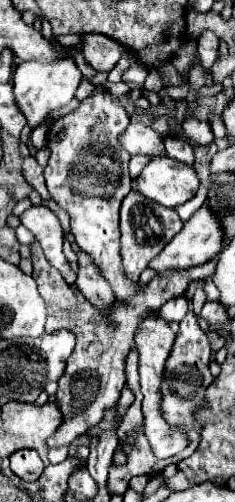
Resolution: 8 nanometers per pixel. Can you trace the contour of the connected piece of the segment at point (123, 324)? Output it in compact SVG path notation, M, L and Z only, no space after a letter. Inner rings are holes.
M32 241L30 249L32 249L32 277L48 307L46 331L54 333L58 329L68 329L76 335L76 347L66 363L66 371L60 377L58 391L56 391L56 401L64 415L64 421L56 429L56 433L48 439L48 447L62 447L62 445L70 445L76 437L86 433L86 429L90 429L90 425L98 423L98 417L102 417L102 409L106 409L106 405L118 403L120 391L126 383L126 375L124 375L126 355L132 349L132 339L134 339L134 329L138 327L138 317L142 317L142 313L146 313L146 307L150 311L160 309L160 305L164 301L174 299L180 293L184 293L186 285L198 283L198 281L208 281L216 271L218 255L212 257L208 263L190 267L186 271L170 269L170 273L156 275L148 285L142 285L138 297L134 297L134 305L130 305L128 311L122 309L122 305L118 305L118 303L114 305L114 321L118 321L118 329L110 329L110 325L106 325L106 321L102 321L102 317L98 317L98 313L94 313L94 307L86 301L86 297L82 297L82 293L78 293L76 287L70 287L60 277L60 273L46 261L46 257L42 257L42 249L40 249L38 241ZM152 295L156 295L156 303L152 301L152 305L148 305L148 297L152 297Z

